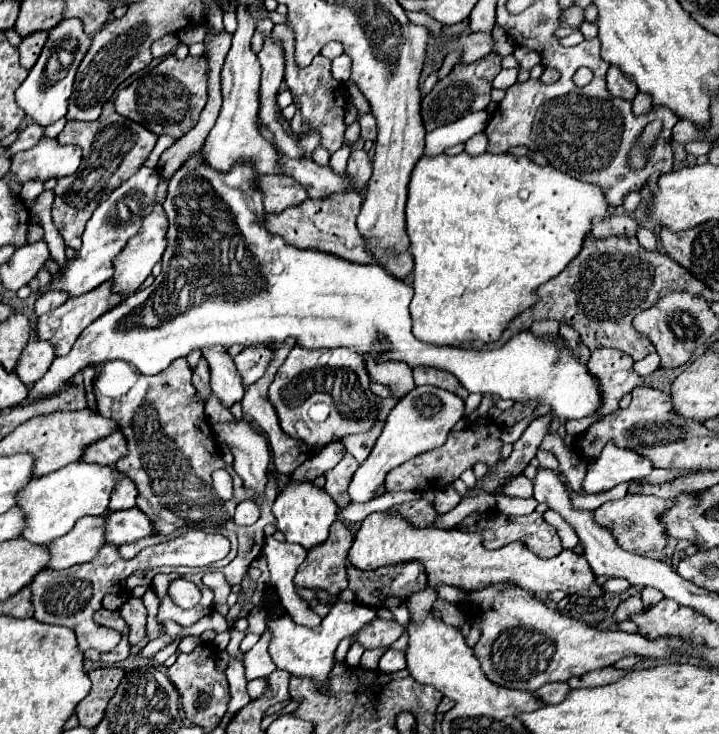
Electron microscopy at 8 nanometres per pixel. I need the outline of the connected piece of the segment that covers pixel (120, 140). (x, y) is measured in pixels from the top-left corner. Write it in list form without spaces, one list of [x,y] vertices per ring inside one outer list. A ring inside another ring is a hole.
[[[112,102],[104,104],[100,118],[94,122],[66,122],[64,130],[58,134],[58,142],[78,144],[84,152],[80,168],[72,176],[58,178],[58,184],[54,188],[56,200],[52,206],[52,220],[62,234],[66,246],[74,250],[80,248],[84,224],[88,222],[92,212],[100,206],[102,200],[108,198],[110,192],[114,192],[122,182],[126,182],[134,172],[138,172],[140,166],[144,166],[152,148],[156,146],[156,140],[158,136],[154,132],[148,132],[148,128],[144,128],[142,124],[136,124],[128,118],[120,118]]]

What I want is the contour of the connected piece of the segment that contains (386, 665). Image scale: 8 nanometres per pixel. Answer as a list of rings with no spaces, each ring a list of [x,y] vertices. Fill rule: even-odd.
[[[388,648],[384,652],[384,656],[380,658],[380,670],[382,672],[396,672],[396,670],[404,670],[406,668],[406,656],[400,650]]]

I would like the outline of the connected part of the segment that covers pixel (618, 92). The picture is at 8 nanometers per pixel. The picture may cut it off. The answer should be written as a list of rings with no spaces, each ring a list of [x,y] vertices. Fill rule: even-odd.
[[[610,66],[610,70],[608,70],[606,88],[608,88],[608,92],[610,92],[612,96],[622,98],[622,100],[628,100],[628,102],[632,102],[634,96],[638,94],[636,84],[630,82],[630,80],[620,72],[620,68],[616,68],[616,66]]]

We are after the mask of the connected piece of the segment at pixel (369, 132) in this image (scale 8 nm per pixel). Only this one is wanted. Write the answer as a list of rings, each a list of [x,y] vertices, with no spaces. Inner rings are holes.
[[[366,114],[360,118],[360,126],[362,126],[362,138],[364,140],[376,140],[376,118],[372,114]]]

